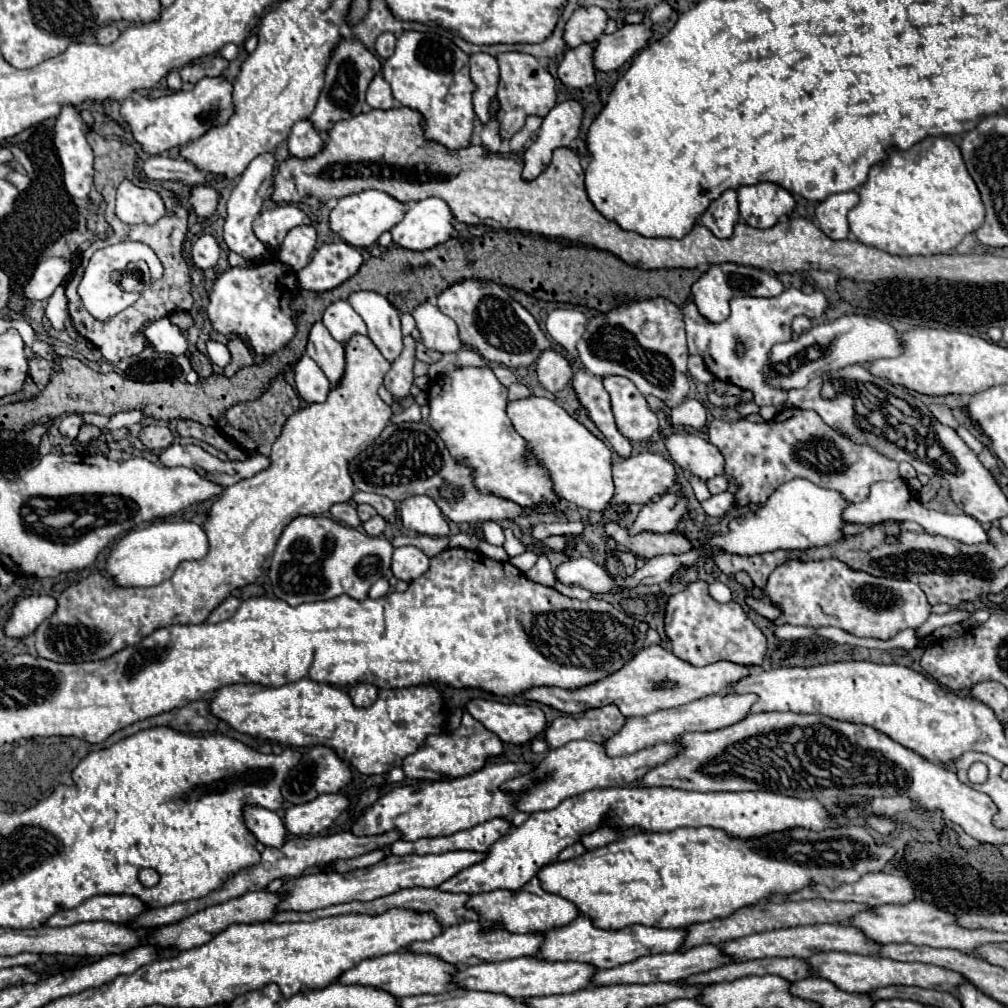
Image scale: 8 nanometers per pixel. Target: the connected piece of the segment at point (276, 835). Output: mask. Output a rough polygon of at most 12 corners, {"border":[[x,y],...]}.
{"border":[[249,806],[245,824],[263,846],[285,844],[275,812]]}

